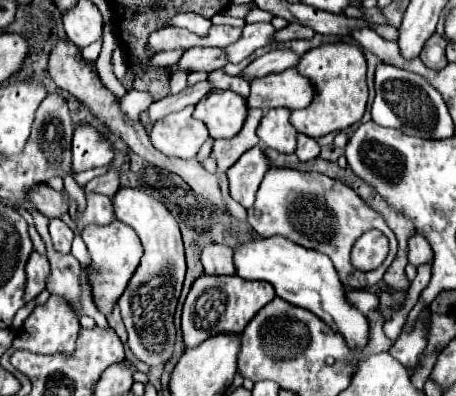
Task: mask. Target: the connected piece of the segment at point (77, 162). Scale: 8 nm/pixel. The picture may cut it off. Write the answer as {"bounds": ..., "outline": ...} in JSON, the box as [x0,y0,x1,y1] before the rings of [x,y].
{"bounds":[72,123,114,171],"outline":[[[78,123],[72,141],[72,171],[86,171],[110,165],[114,159],[114,145],[90,123]]]}

